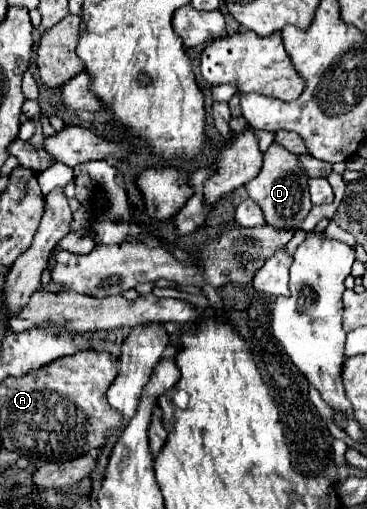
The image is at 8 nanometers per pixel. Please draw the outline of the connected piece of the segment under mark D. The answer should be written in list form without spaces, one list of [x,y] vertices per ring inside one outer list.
[[[279,144],[269,146],[269,150],[265,152],[261,172],[251,182],[247,182],[245,188],[249,192],[249,198],[255,200],[255,204],[259,204],[259,208],[263,210],[265,224],[275,226],[279,230],[295,230],[313,206],[309,200],[305,170],[299,166],[297,156]]]

